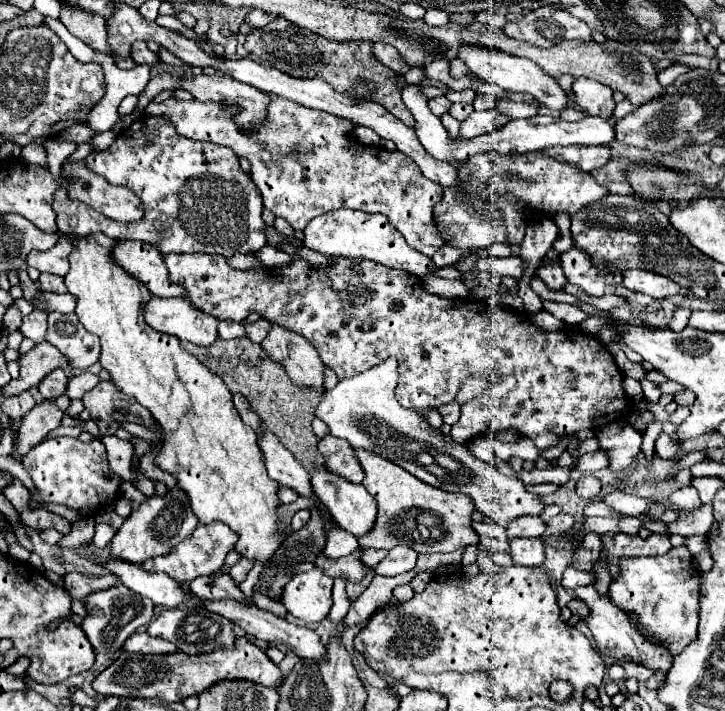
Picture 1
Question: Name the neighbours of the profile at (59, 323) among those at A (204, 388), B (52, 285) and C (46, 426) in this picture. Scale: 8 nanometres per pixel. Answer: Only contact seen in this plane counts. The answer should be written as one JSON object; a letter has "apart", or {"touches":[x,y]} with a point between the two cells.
{"A":{"touches":[90,332]},"B":"apart","C":"apart"}

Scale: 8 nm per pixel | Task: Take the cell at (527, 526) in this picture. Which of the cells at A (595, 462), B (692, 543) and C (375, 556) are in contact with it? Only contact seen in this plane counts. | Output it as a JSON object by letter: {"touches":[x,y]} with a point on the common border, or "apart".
{"A":"apart","B":"apart","C":"apart"}

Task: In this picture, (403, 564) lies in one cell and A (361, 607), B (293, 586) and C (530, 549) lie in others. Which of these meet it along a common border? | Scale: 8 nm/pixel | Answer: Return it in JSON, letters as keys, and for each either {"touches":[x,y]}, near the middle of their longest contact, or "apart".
{"A":{"touches":[396,574]},"B":"apart","C":"apart"}

